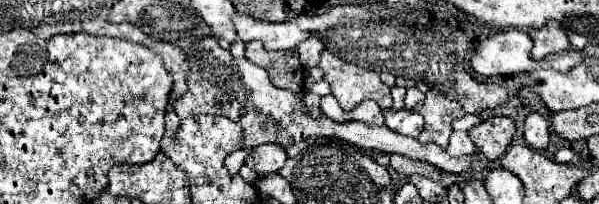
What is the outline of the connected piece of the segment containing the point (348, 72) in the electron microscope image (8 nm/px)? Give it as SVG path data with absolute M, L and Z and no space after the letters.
M328 50L322 52L318 68L322 70L322 78L330 84L332 96L346 112L352 112L366 98L378 102L382 110L392 106L390 88L382 84L376 70L346 62Z

